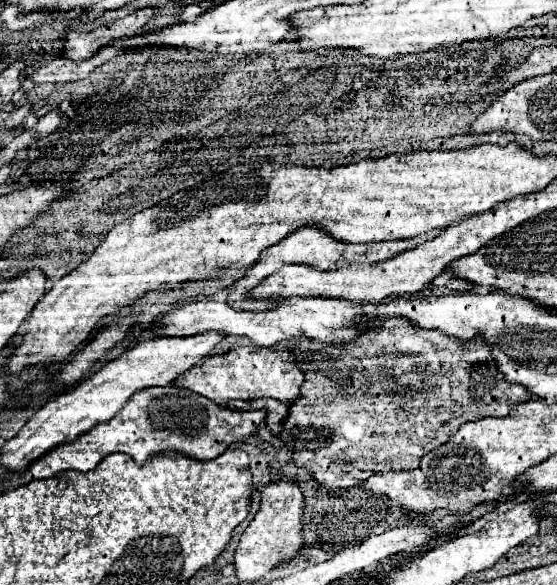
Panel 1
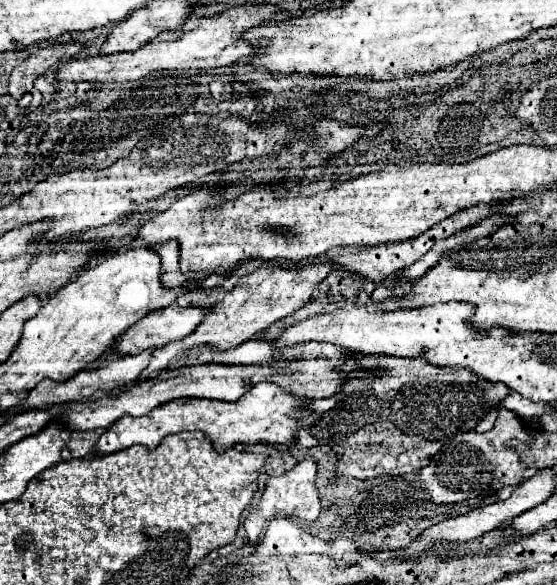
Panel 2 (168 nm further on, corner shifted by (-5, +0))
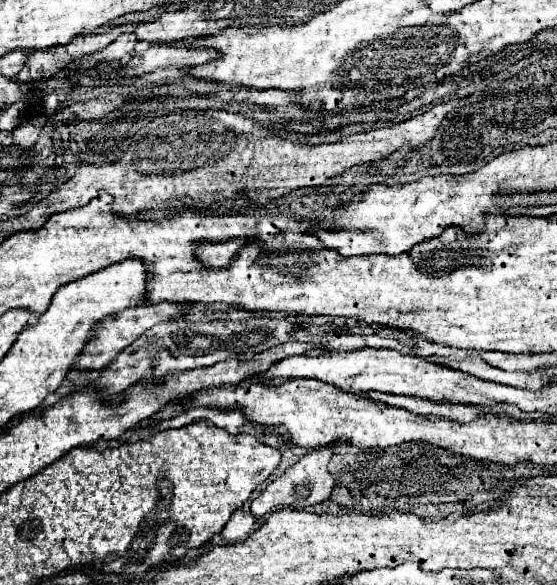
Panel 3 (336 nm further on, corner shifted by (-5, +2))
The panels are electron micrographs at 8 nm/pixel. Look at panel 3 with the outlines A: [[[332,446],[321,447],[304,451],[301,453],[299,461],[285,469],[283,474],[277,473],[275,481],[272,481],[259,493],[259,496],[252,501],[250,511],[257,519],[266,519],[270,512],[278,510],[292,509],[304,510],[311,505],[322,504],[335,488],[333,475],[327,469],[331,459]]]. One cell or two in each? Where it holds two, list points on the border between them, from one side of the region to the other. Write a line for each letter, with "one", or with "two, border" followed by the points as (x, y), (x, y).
A: one

